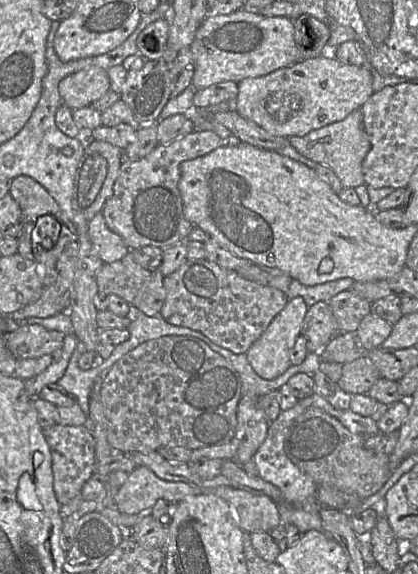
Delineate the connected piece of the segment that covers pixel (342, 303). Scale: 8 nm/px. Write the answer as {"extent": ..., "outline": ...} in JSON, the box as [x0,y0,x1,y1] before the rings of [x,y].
{"extent":[328,289,371,332],"outline":[[[348,289],[328,301],[340,332],[356,332],[361,320],[370,313],[371,303]]]}

